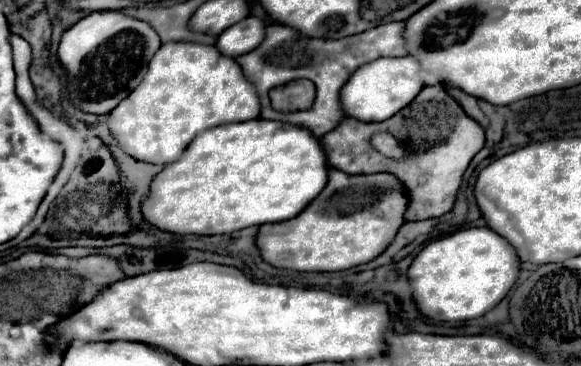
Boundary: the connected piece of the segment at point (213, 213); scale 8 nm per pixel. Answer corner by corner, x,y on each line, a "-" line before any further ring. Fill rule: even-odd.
251,119
251,121
243,121
243,123
233,123
233,125
221,125
209,131
203,131
199,137
195,137
187,149
183,151
183,155
173,161
171,165
165,165
151,181
145,203
141,205
141,213
143,219
149,221
153,227
167,231
167,233
177,233
177,235
223,235
223,233
233,233
245,227
253,227
253,225
265,225
265,223
275,223
275,221
287,221
289,217
299,215
299,211
303,211
303,207
307,207
307,203
311,203
311,199
315,199
315,195
319,195
319,191
323,191
323,187
327,185
327,159
323,155
323,147
319,143
319,139
311,139
311,135
307,135
307,131
299,131
299,127
287,127
287,123
279,123
279,121
265,121
265,119

